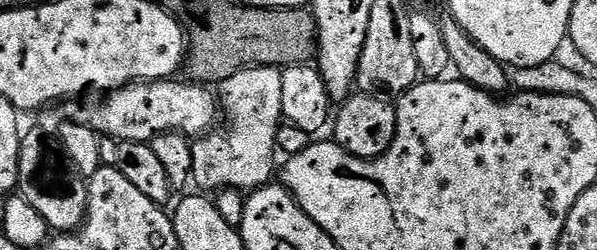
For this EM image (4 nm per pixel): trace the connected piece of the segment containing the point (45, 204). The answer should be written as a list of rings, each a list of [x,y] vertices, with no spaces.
[[[26,129],[22,134],[22,146],[20,147],[20,175],[18,176],[17,192],[40,215],[44,215],[47,226],[59,234],[68,233],[77,230],[86,220],[86,204],[90,201],[90,190],[88,188],[87,178],[83,177],[82,172],[68,159],[68,155],[62,146],[62,140],[53,132],[45,133],[42,129]]]

